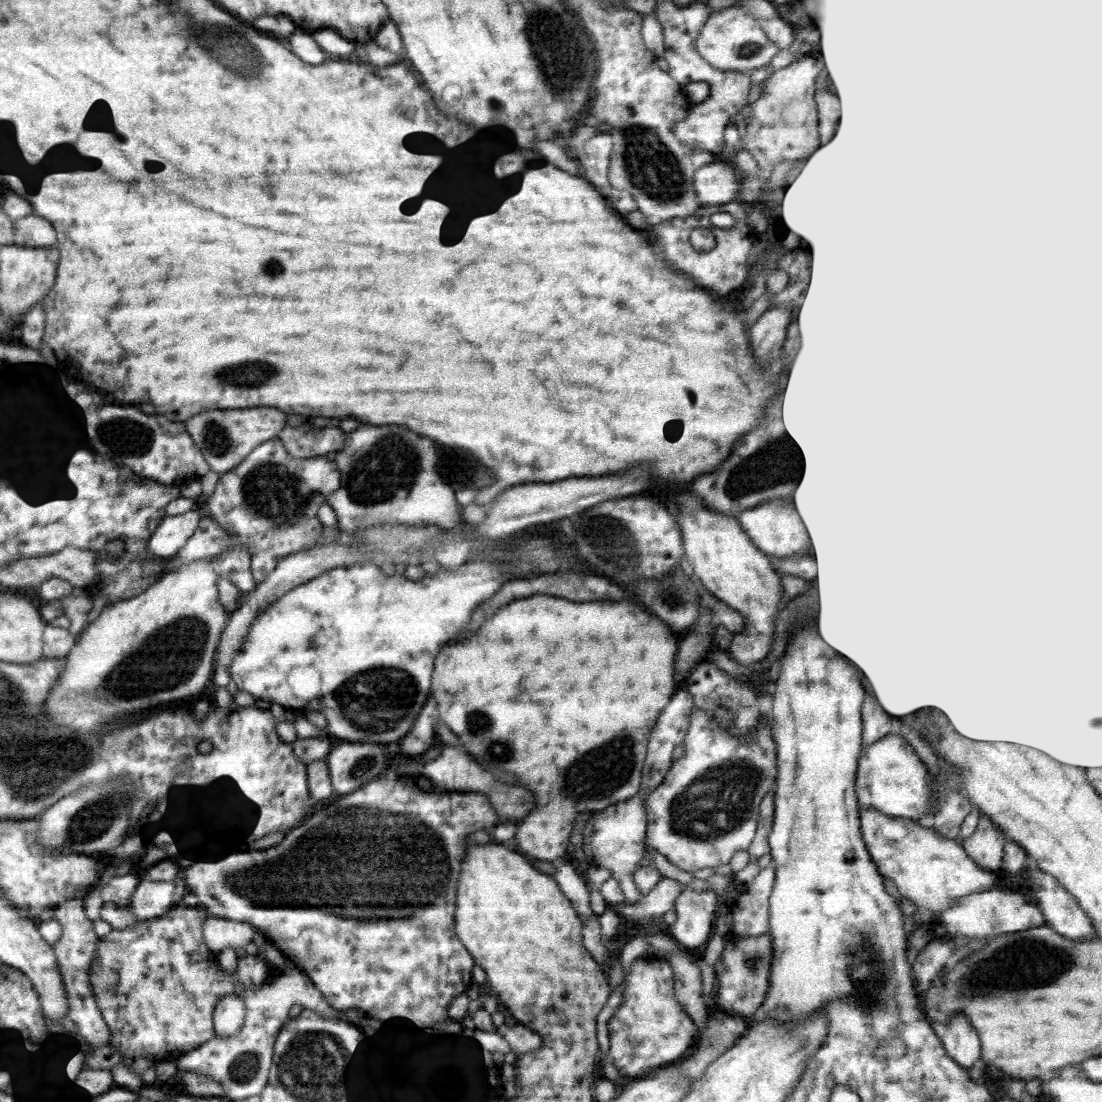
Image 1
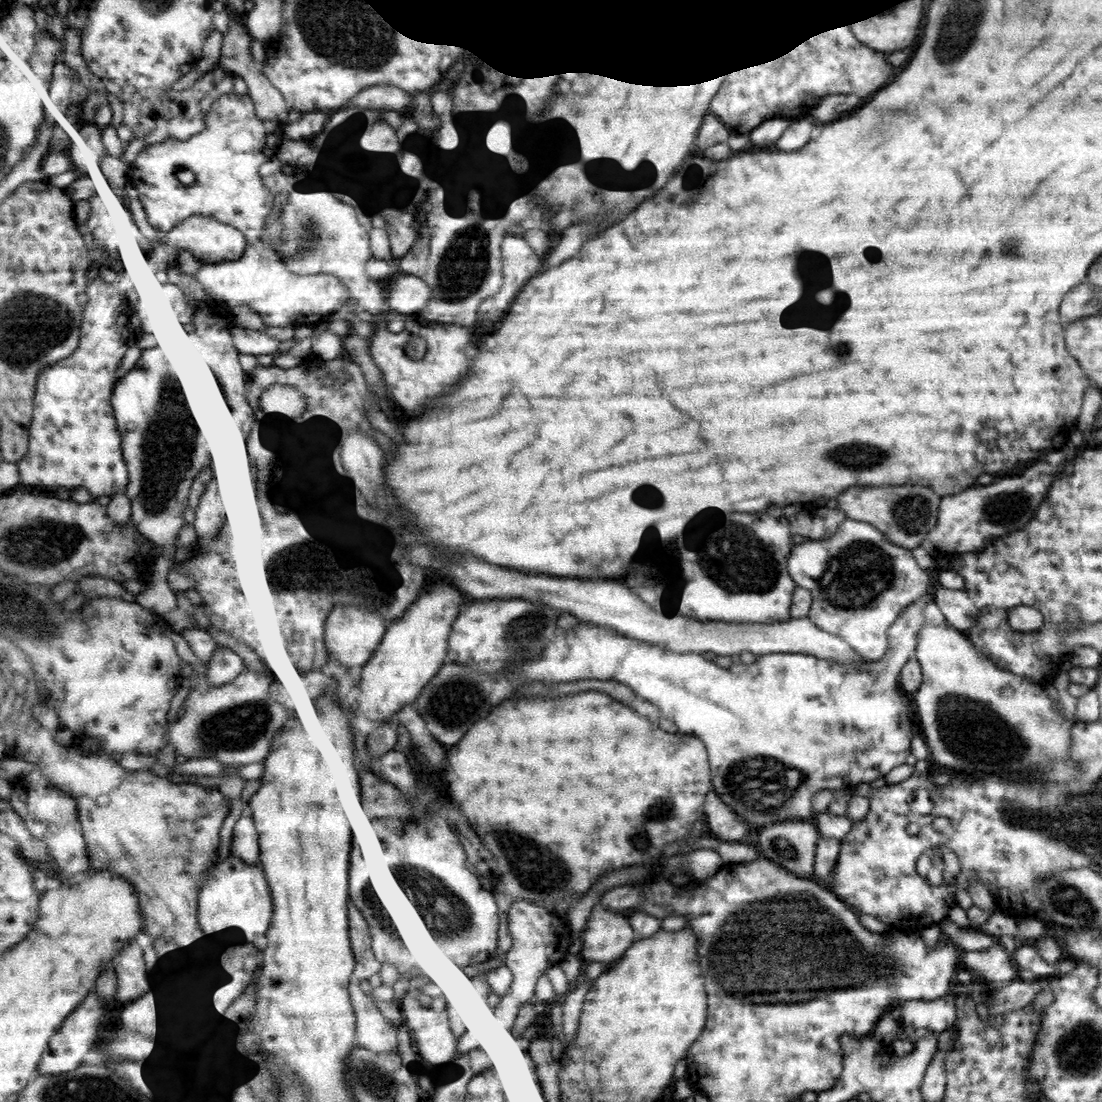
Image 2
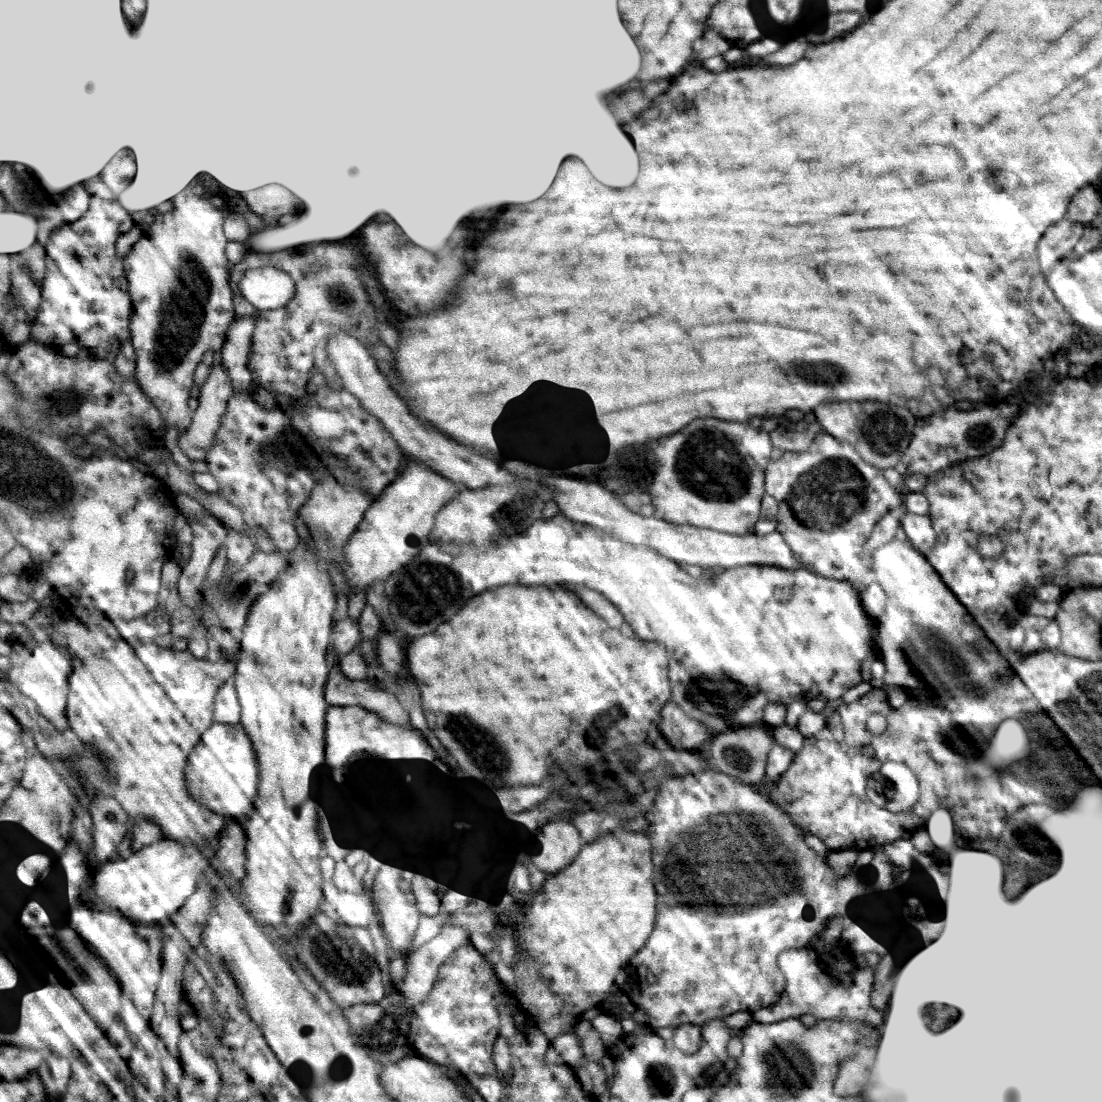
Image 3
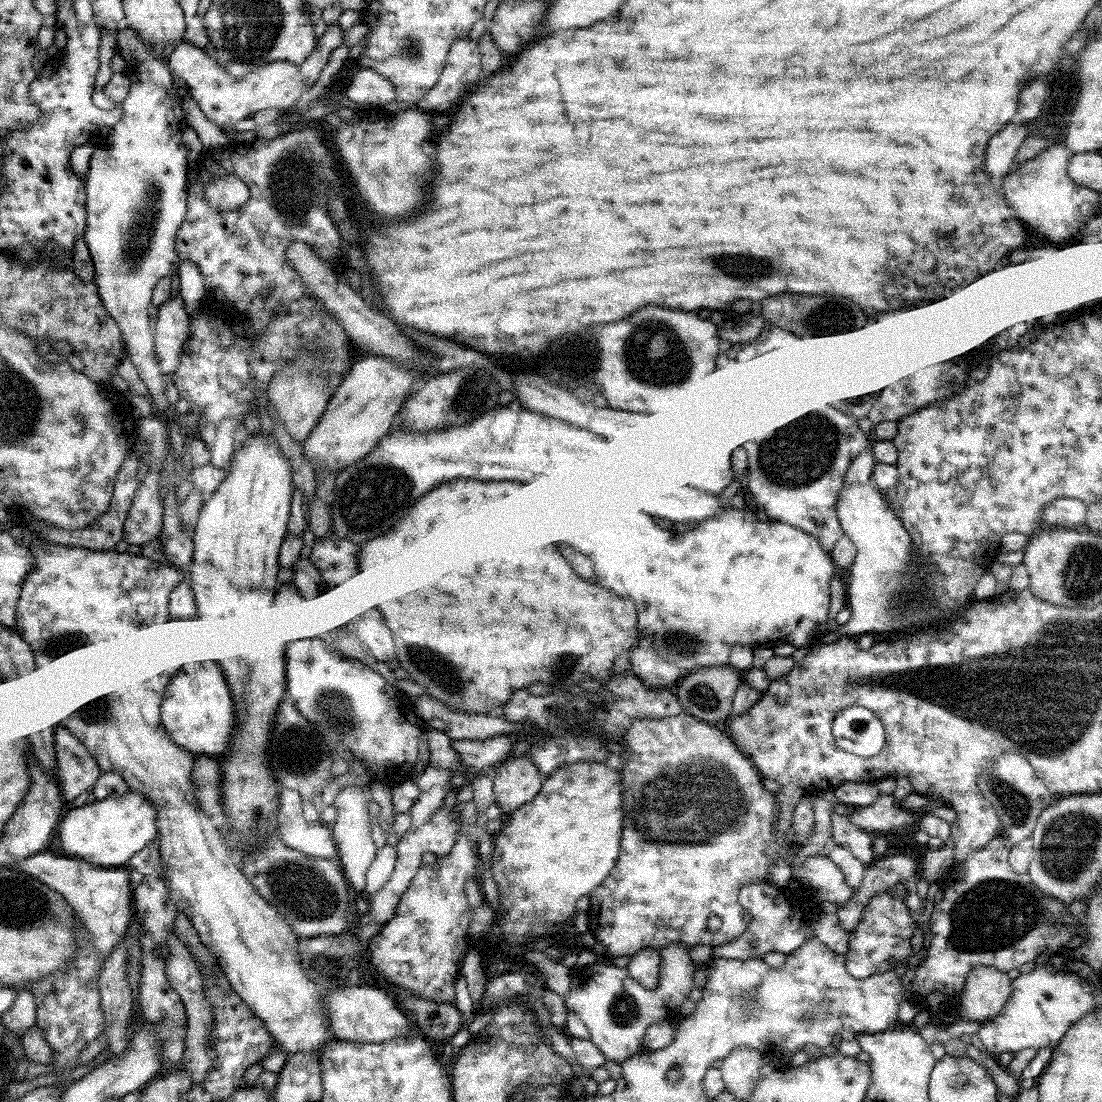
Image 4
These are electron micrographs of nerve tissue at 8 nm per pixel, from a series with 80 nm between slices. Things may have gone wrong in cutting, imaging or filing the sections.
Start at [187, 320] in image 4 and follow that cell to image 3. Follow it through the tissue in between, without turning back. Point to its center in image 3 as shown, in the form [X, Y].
[197, 443]

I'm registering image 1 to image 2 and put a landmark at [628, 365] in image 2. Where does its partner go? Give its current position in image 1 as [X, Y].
[481, 267]

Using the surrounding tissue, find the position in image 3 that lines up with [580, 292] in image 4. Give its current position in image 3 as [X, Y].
[632, 400]

